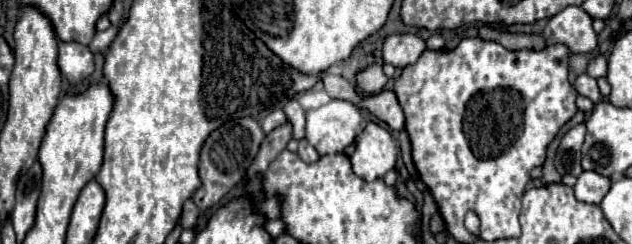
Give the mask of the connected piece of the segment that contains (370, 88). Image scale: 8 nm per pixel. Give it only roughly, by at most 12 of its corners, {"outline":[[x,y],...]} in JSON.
{"outline":[[380,65],[358,73],[364,93],[380,93],[388,83]]}

